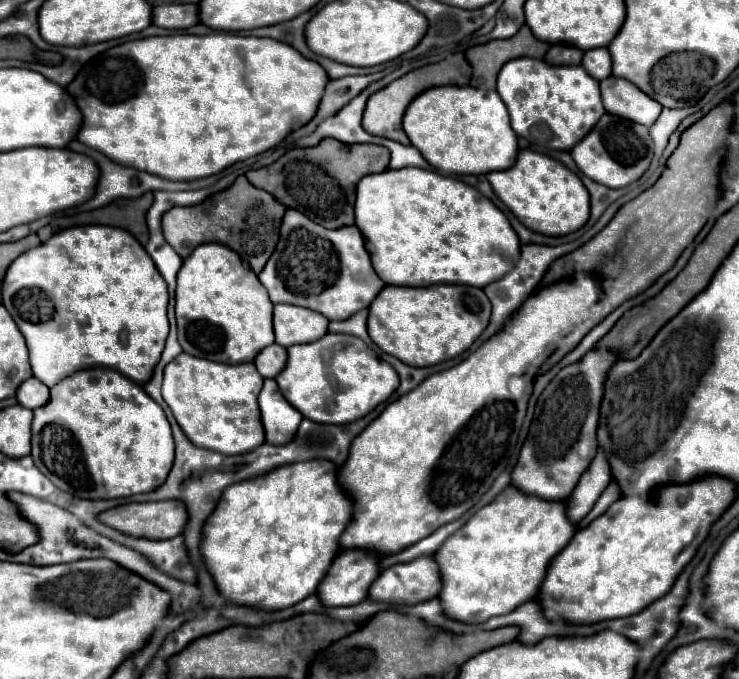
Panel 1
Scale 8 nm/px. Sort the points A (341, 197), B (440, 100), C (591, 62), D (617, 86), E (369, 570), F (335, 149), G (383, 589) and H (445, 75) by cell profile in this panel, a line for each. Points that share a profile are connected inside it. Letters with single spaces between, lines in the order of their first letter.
A F
B
C
D
E
G
H

